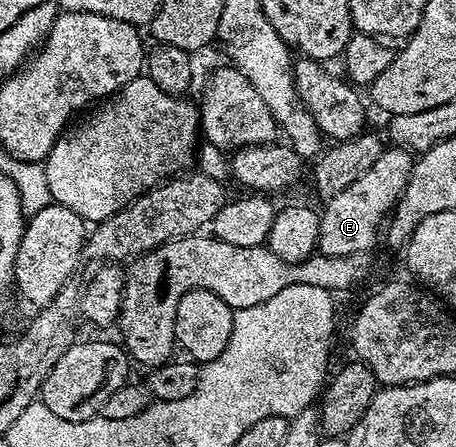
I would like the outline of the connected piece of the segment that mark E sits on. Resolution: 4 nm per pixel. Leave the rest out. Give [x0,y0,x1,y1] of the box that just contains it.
[318,146,415,256]

